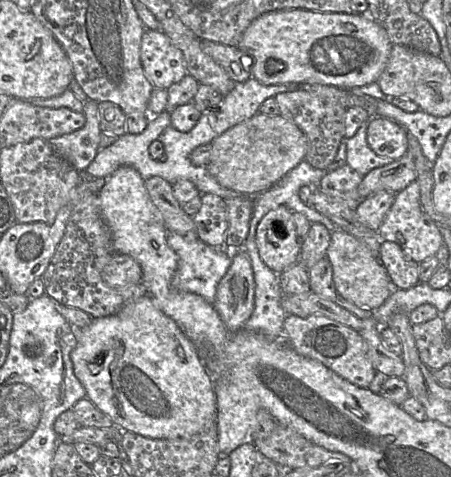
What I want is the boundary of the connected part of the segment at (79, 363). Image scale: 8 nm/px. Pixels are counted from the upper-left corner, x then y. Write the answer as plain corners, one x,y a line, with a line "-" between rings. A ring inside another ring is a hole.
149,295
127,304
112,316
94,318
89,326
78,330
77,340
77,345
71,352
74,374
86,390
86,398
106,414
114,425
151,439
177,440
197,434
208,421
217,418
214,383
211,374
207,370
206,360
203,360
203,355
199,352
199,349
185,336
175,321
166,316

